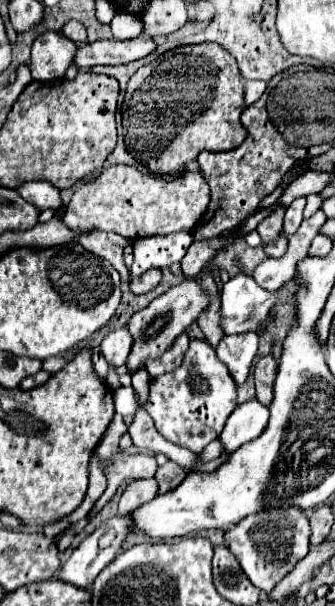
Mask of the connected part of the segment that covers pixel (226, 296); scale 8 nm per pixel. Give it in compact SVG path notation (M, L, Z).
M239 273L239 275L231 277L221 289L221 329L223 329L223 333L237 335L237 333L245 333L245 331L257 331L263 317L271 309L271 301L273 303L287 303L287 305L295 307L295 299L297 299L295 293L299 291L299 287L301 285L295 283L295 279L291 279L279 291L267 291L267 289L259 287L255 283L255 279L249 275Z

